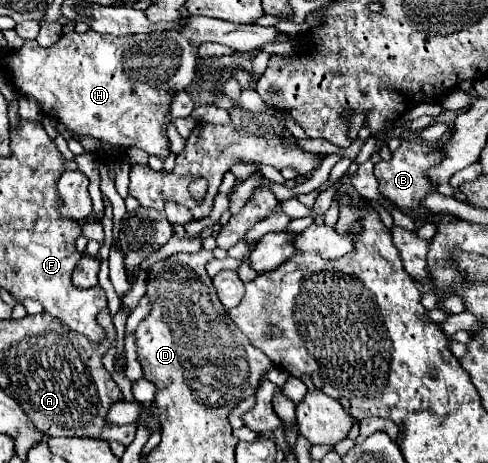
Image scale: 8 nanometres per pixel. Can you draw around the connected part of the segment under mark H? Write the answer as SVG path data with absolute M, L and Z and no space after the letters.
M186 17L182 29L156 31L148 35L130 35L130 37L108 37L100 35L92 29L86 33L68 33L62 35L54 45L40 47L36 41L26 41L20 49L20 73L18 73L18 89L22 95L34 97L44 113L56 117L72 135L94 137L110 147L138 147L148 155L156 155L160 159L168 157L168 135L166 127L170 119L166 117L170 111L172 97L186 89L196 77L198 47L202 43L222 43L232 47L234 51L254 51L268 43L272 43L280 33L274 27L260 25L238 25L220 19L208 17Z

